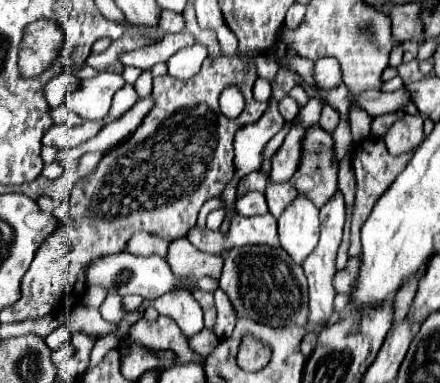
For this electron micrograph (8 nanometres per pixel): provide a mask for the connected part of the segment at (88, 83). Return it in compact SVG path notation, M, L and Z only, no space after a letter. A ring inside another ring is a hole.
M101 73L99 77L85 79L81 85L67 97L65 105L69 111L75 111L77 115L85 119L105 119L111 107L111 99L117 89L125 85L123 75L119 73Z

